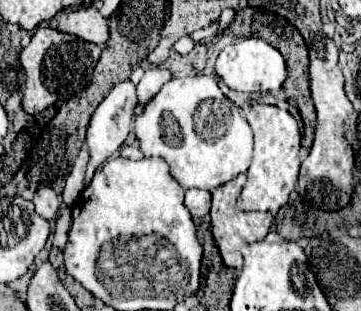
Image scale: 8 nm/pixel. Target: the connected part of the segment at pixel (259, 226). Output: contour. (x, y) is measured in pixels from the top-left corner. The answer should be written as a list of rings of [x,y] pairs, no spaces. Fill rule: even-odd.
[[[238,175],[236,179],[216,187],[212,191],[212,211],[210,211],[210,215],[212,215],[212,223],[210,223],[212,227],[210,229],[212,229],[214,241],[220,249],[220,255],[224,259],[226,267],[236,267],[236,269],[242,267],[242,255],[240,255],[242,243],[262,241],[268,235],[272,219],[274,219],[270,213],[258,213],[258,211],[256,213],[246,213],[246,211],[240,211],[236,207],[236,197],[240,195],[244,183],[246,183],[246,175]]]

